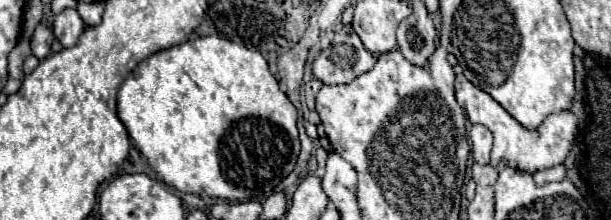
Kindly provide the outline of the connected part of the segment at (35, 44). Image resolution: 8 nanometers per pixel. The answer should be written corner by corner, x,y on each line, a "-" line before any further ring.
41,23
37,29
35,29
35,33
33,33
33,39
31,39
31,51
33,51
33,55
41,61
41,59
45,59
49,53
51,53
51,43
53,43
53,33
51,33
51,29
45,25
45,23

